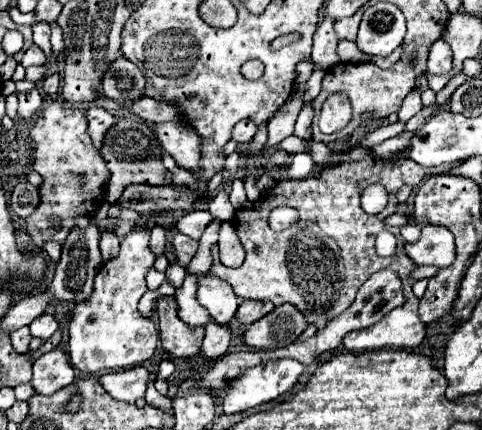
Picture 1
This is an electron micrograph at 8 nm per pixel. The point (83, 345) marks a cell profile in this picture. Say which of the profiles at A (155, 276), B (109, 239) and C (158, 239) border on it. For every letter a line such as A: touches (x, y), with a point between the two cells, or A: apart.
A: touches (145, 279)
B: touches (117, 253)
C: touches (150, 244)

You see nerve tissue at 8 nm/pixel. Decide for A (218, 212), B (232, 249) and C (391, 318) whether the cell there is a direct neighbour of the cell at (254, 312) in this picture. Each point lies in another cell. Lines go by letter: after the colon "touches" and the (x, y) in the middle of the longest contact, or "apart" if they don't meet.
A: apart
B: apart
C: touches (260, 299)

